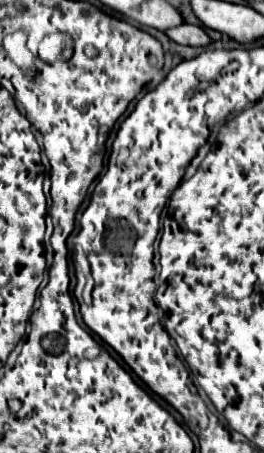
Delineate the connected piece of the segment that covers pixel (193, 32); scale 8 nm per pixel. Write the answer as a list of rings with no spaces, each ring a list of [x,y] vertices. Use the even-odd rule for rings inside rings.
[[[182,23],[180,27],[174,27],[174,29],[166,31],[166,35],[168,35],[172,41],[180,43],[180,45],[206,47],[206,45],[212,43],[210,35],[208,35],[202,27],[198,27],[198,25],[190,25],[190,23]]]

